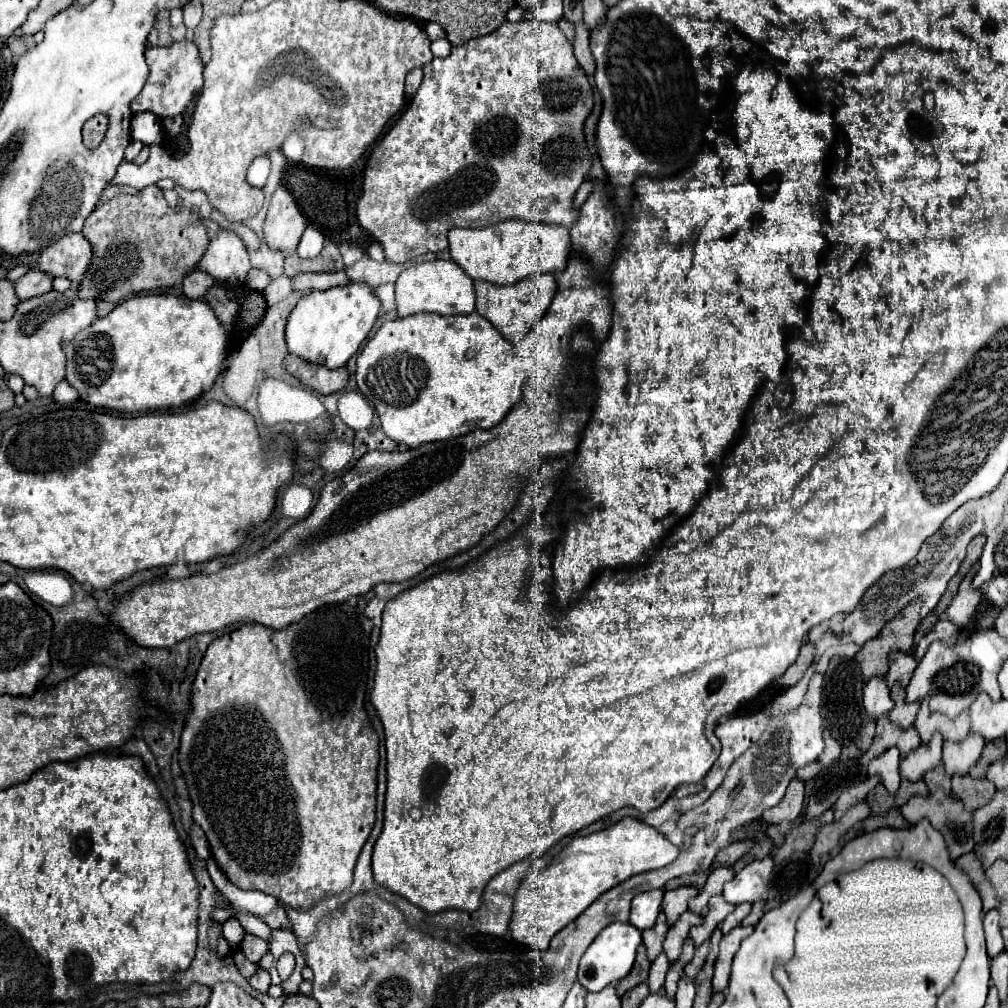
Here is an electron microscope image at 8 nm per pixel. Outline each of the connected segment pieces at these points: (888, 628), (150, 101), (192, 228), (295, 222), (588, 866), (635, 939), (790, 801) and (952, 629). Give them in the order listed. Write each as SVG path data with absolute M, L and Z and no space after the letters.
M910 604L908 608L900 610L884 628L878 632L876 638L868 640L862 650L856 654L856 664L860 666L862 680L868 682L874 676L884 676L888 670L888 654L892 650L910 652L912 650L912 636L918 626L920 604Z
M190 40L174 42L168 48L148 46L146 64L152 74L148 76L148 84L142 88L140 96L136 96L136 100L132 102L132 112L150 110L158 118L172 118L172 116L182 114L192 100L192 96L196 96L202 90L204 64L202 64L198 46Z
M158 186L142 188L136 196L122 194L104 202L86 218L82 232L92 242L94 260L88 268L88 276L84 276L84 280L78 286L80 298L110 300L110 302L120 302L140 292L150 292L156 288L170 288L170 286L182 284L184 274L192 272L192 268L204 256L206 246L208 246L208 236L198 214L190 210L184 210L184 212L172 210L166 204L162 190Z
M280 182L270 200L264 224L264 236L268 246L274 250L294 254L304 228L306 228L306 218L302 216L286 184Z
M622 818L610 828L590 836L572 838L548 868L532 868L528 878L520 884L510 922L514 940L528 949L548 950L550 940L604 892L636 874L660 870L672 864L678 854L680 850L662 832L636 818Z
M612 922L608 928L604 928L596 940L590 944L590 948L584 952L582 960L580 960L580 968L578 968L578 980L580 984L588 990L588 992L600 992L602 988L616 984L618 980L622 980L630 968L634 966L636 960L636 948L640 946L642 936L636 928L632 928L632 924L624 924L624 922Z
M794 778L786 790L784 800L778 806L768 808L762 814L762 818L768 824L780 824L784 820L796 820L802 812L802 806L804 806L804 784Z
M940 618L936 624L934 624L934 628L918 642L918 646L914 648L914 652L912 652L912 656L916 658L916 660L920 660L922 656L924 656L924 652L926 652L926 648L934 642L934 640L942 640L942 642L950 642L952 638L954 638L954 634L958 632L958 628L950 622L950 620L946 620L946 618Z

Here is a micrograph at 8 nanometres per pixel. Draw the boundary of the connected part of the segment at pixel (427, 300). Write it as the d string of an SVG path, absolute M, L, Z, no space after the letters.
M432 260L406 268L396 280L398 316L412 316L420 312L434 312L440 316L472 314L474 312L474 286L472 278L452 260Z

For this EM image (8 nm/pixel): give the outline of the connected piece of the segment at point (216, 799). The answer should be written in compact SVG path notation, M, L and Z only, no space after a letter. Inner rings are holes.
M336 604L314 610L304 616L300 622L290 624L282 630L268 628L264 624L244 624L242 628L228 632L216 638L196 672L192 690L190 690L190 710L186 714L186 726L180 738L178 762L188 786L194 822L204 830L210 844L214 862L226 874L226 878L242 890L260 890L274 896L280 904L286 904L294 910L308 912L322 898L340 894L352 886L352 874L358 860L358 854L372 832L376 820L376 768L378 768L378 736L374 734L366 710L366 674L368 674L368 642L370 642L372 622L356 612L352 604ZM320 708L336 708L336 716L324 720Z

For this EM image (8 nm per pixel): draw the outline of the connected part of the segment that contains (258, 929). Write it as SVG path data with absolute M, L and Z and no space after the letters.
M228 908L228 910L224 912L224 920L226 920L228 916L236 916L246 932L250 932L250 934L254 934L254 936L260 936L260 938L264 938L266 942L270 942L272 930L270 930L270 926L268 926L266 922L262 922L260 918L250 916L250 914L236 914L232 908Z

